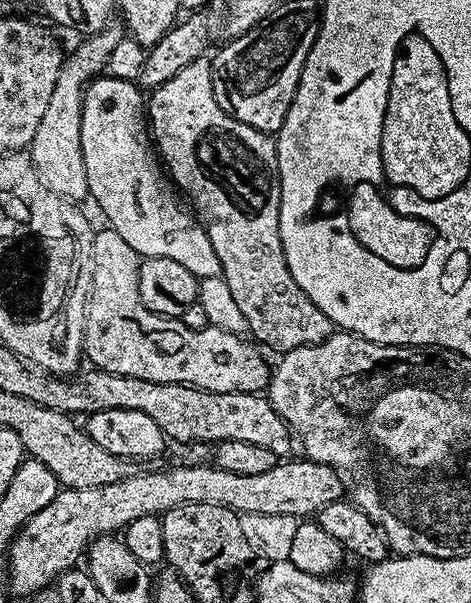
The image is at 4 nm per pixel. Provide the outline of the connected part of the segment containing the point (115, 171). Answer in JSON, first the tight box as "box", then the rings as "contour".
{"box":[81,76,223,280],"contour":[[[100,76],[88,82],[83,91],[81,152],[85,160],[90,197],[95,197],[96,204],[111,221],[108,222],[110,229],[116,230],[143,258],[172,258],[177,260],[177,264],[185,264],[185,268],[189,268],[189,272],[193,272],[193,276],[200,280],[220,277],[223,269],[217,260],[217,252],[213,252],[213,244],[209,244],[209,236],[203,231],[196,215],[186,205],[183,207],[179,203],[180,195],[173,189],[153,149],[153,139],[145,117],[145,94],[142,92],[136,83],[110,76]]]}

